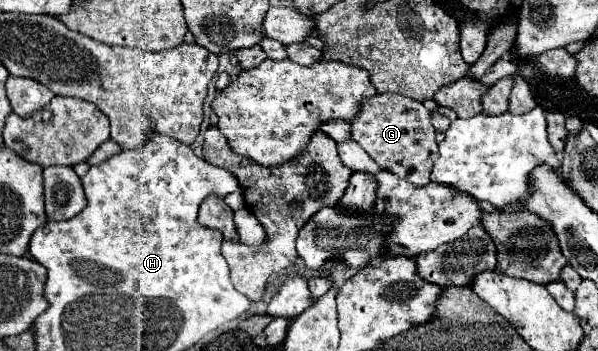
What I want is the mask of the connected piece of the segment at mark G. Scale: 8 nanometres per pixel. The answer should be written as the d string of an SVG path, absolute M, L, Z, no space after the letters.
M375 93L361 101L359 113L351 119L351 137L381 169L387 169L413 185L427 185L431 181L429 175L439 151L431 113L423 103L399 93Z

